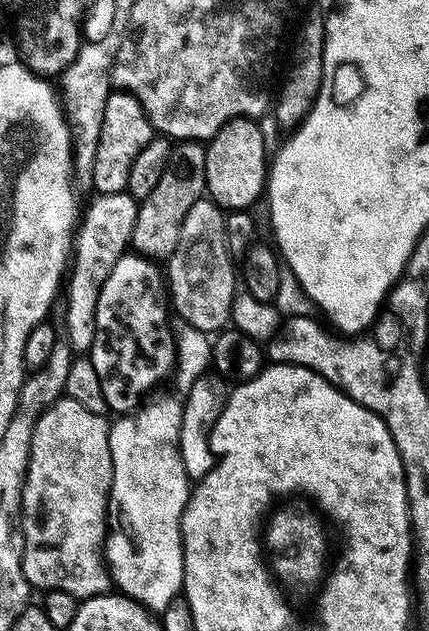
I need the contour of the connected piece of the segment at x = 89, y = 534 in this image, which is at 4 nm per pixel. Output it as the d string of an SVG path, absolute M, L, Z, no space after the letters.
M61 396L56 403L36 422L34 436L30 444L30 464L28 465L28 475L24 481L24 491L22 492L22 524L24 525L24 555L22 556L22 572L26 572L26 580L37 591L47 592L49 590L61 590L70 592L78 600L86 598L96 598L100 594L109 593L110 575L102 553L104 539L109 533L108 525L108 497L112 487L112 461L110 460L110 436L108 428L110 422L105 415L98 412L89 412L87 408L82 408L78 400Z

